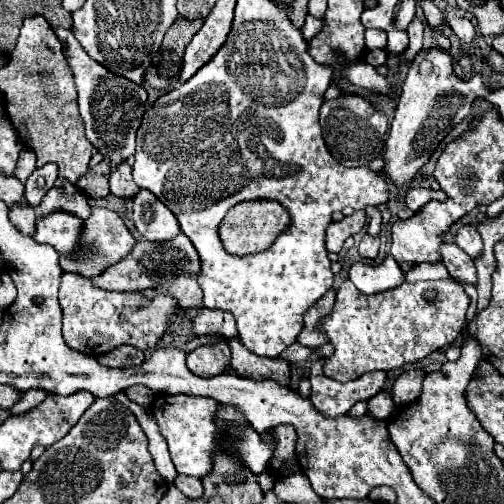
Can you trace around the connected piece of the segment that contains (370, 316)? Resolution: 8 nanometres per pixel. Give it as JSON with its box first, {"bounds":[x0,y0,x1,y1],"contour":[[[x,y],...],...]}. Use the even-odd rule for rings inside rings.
{"bounds":[319,280,469,382],"contour":[[[345,280],[337,290],[333,310],[319,320],[319,328],[335,348],[333,356],[325,358],[323,372],[333,380],[349,382],[367,372],[387,372],[423,360],[431,352],[455,342],[461,334],[467,308],[469,296],[463,292],[461,284],[453,280],[405,282],[371,296],[359,292],[349,280]],[[433,292],[437,294],[437,300],[433,300]]]}

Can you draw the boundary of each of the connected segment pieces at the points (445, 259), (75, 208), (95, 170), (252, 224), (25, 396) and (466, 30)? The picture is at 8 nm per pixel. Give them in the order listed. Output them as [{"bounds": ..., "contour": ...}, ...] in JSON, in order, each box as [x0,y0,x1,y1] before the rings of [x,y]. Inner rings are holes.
[{"bounds":[441,242,475,284],"contour":[[[443,242],[441,244],[441,262],[447,266],[449,274],[461,282],[475,284],[475,266],[473,260],[455,244]]]},{"bounds":[39,178,91,218],"contour":[[[57,178],[55,186],[47,192],[43,202],[39,204],[39,214],[45,216],[53,210],[67,210],[79,218],[89,218],[91,216],[91,206],[89,198],[85,192],[79,192],[79,188],[63,178]]]},{"bounds":[77,160,111,198],"contour":[[[101,160],[97,166],[89,168],[77,182],[77,186],[81,190],[85,190],[89,196],[93,198],[103,198],[109,194],[109,172],[111,172],[111,166],[109,166],[109,160]]]},{"bounds":[221,200,287,254],"contour":[[[255,200],[255,202],[243,202],[237,204],[223,220],[221,226],[221,240],[231,254],[251,254],[251,252],[261,252],[263,248],[271,246],[271,240],[287,226],[287,212],[271,200]]]},{"bounds":[9,390,47,414],"contour":[[[31,390],[31,392],[23,392],[21,398],[9,408],[11,414],[23,414],[29,408],[35,408],[37,404],[43,402],[43,398],[47,396],[47,392],[39,392],[39,390]]]},{"bounds":[447,8,475,48],"contour":[[[453,8],[447,10],[447,16],[449,16],[449,22],[451,22],[451,28],[453,28],[455,36],[461,40],[461,44],[465,44],[469,48],[475,42],[475,26],[471,24],[471,20],[459,18]]]}]

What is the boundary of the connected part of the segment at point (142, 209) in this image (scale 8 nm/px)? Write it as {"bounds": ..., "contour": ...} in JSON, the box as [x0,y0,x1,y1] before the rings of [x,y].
{"bounds":[133,190,181,240],"contour":[[[141,190],[133,198],[133,222],[147,240],[171,240],[181,230],[173,212],[149,190]]]}

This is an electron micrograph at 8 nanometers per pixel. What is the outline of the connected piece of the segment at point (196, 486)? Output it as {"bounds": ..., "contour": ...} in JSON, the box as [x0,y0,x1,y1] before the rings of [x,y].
{"bounds":[173,476,203,498],"contour":[[[177,476],[173,482],[187,498],[201,498],[203,496],[203,484],[199,478],[189,478],[189,476]]]}

